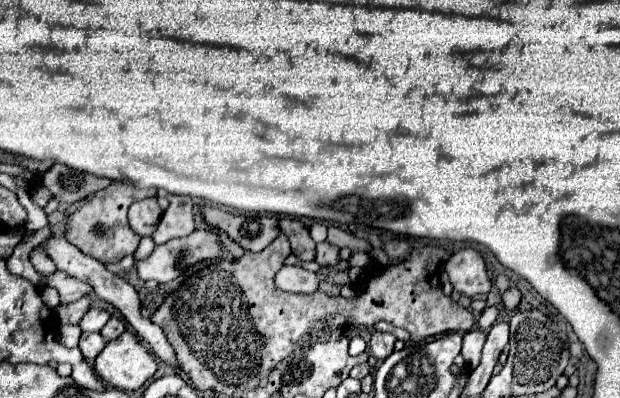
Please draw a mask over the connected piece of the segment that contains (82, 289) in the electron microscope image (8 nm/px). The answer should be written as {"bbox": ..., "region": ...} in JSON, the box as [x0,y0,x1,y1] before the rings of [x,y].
{"bbox":[45,272,93,304],"region":[[[53,272],[53,274],[47,274],[45,276],[45,282],[47,286],[55,286],[59,290],[59,296],[61,296],[61,304],[69,304],[69,302],[75,302],[79,300],[81,296],[93,292],[93,288],[87,284],[87,282],[79,282],[75,280],[73,276],[67,276],[65,272]]]}

